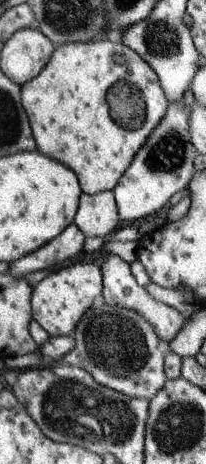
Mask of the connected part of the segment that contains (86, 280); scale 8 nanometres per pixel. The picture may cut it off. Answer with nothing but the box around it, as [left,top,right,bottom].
[30,261,102,336]

